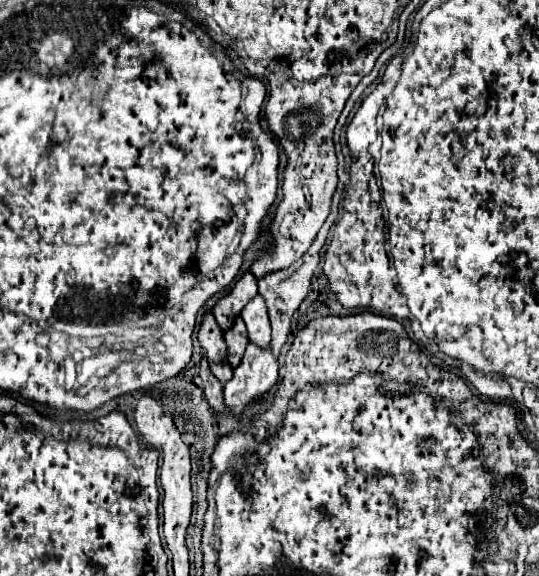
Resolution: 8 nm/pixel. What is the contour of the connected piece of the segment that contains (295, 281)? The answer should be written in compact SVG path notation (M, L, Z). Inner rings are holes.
M340 133L334 135L334 145L336 145L336 155L338 155L338 179L340 179L340 181L338 181L338 189L336 189L336 193L334 193L334 203L332 203L332 211L330 211L328 221L326 221L324 227L320 229L320 233L318 233L318 237L316 237L314 245L310 247L310 251L306 251L306 259L300 259L300 263L294 265L296 271L290 267L290 269L286 269L286 271L270 273L270 275L266 275L266 277L262 277L262 279L258 281L258 293L264 297L264 301L266 301L266 305L268 305L268 315L270 315L270 323L272 323L272 341L270 341L270 349L274 351L274 357L280 355L280 349L282 349L282 345L286 343L286 337L288 337L288 333L290 333L290 319L292 319L292 315L294 315L294 309L298 309L300 301L304 301L304 297L308 295L310 279L312 279L312 273L314 273L314 269L316 269L316 265L318 265L318 259L320 259L318 253L320 253L320 249L322 249L322 245L324 245L324 241L326 241L326 237L328 237L328 229L334 225L334 219L336 219L336 215L338 215L340 195L342 195L342 191L344 191L344 187L346 187L346 183L348 183L348 175L344 173L344 157L342 157L342 151L340 151Z

